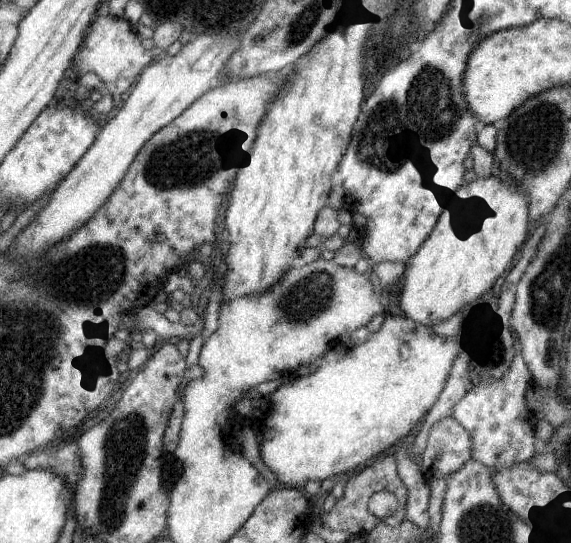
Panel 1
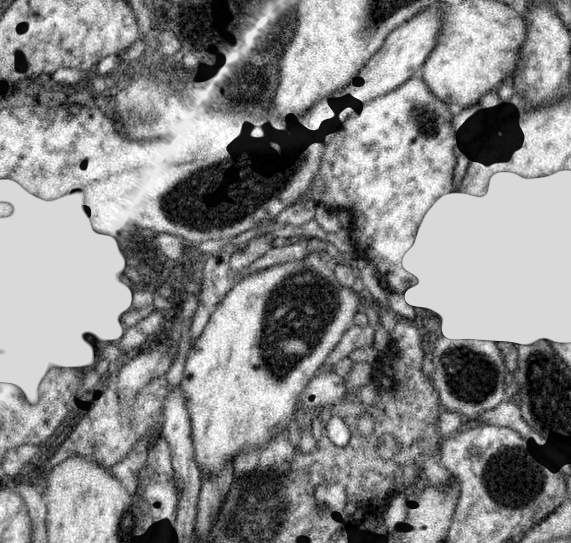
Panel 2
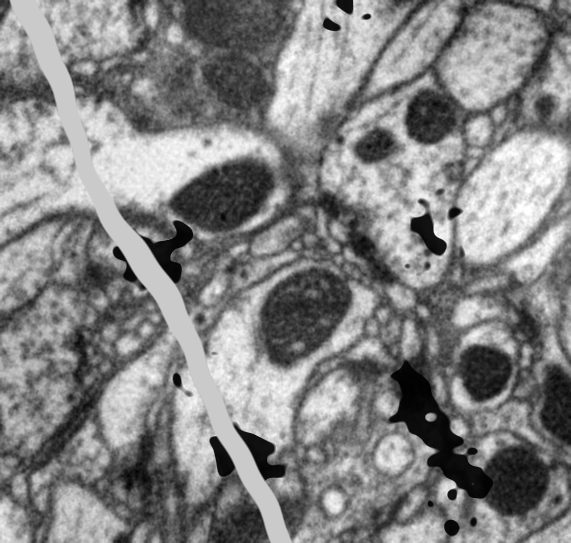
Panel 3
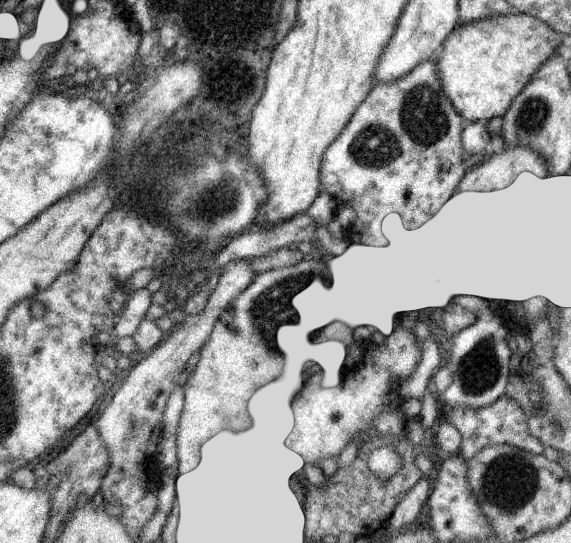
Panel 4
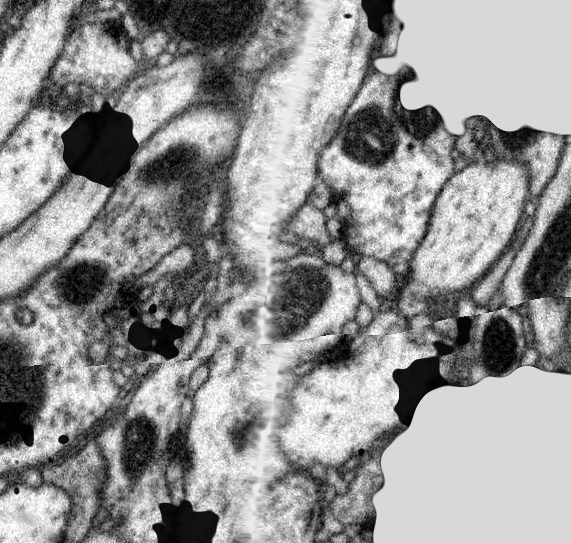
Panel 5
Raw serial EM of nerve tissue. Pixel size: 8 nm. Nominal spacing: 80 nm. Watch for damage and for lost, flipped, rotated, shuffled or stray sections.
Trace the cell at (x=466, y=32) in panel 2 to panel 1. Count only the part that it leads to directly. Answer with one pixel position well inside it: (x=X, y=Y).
(x=507, y=68)

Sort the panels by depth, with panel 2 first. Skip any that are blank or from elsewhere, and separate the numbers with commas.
2, 3, 4, 5, 1

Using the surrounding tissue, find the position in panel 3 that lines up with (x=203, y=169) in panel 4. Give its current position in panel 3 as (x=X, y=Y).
(x=215, y=164)

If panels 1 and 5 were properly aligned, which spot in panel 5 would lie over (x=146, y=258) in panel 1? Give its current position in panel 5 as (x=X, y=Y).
(x=134, y=266)

